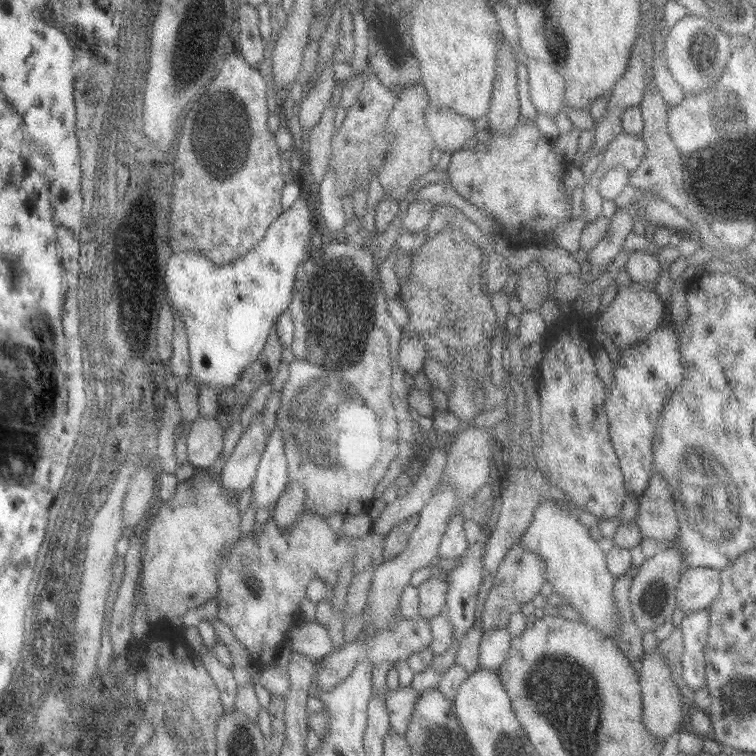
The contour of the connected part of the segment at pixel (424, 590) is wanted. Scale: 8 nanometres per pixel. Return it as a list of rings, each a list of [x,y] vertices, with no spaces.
[[[428,576],[417,587],[418,617],[429,619],[444,611],[446,586],[443,580]]]

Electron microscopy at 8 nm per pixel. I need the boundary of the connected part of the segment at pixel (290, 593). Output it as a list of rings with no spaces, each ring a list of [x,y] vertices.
[[[305,511],[287,530],[279,530],[272,520],[267,519],[258,534],[252,531],[246,538],[240,535],[226,550],[226,556],[216,564],[217,595],[213,597],[217,606],[216,619],[231,631],[235,640],[247,649],[248,654],[257,654],[257,660],[263,664],[262,668],[273,665],[275,653],[279,645],[285,642],[287,630],[299,619],[299,602],[305,598],[307,582],[315,577],[325,584],[337,580],[337,566],[329,554],[331,546],[335,546],[337,536],[339,533],[329,528],[325,519]]]

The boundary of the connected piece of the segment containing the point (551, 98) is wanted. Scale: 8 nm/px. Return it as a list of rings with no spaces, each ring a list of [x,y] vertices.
[[[526,58],[528,93],[531,104],[537,114],[545,114],[555,118],[557,113],[564,111],[562,98],[564,95],[564,80],[551,65]]]

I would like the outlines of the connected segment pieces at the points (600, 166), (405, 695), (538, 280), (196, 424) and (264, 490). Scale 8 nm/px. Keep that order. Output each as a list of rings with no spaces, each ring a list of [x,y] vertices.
[[[617,134],[607,144],[603,158],[597,164],[597,172],[601,172],[613,165],[621,165],[626,171],[633,170],[643,156],[643,140],[633,134]]]
[[[411,685],[399,686],[384,694],[383,705],[387,711],[388,732],[404,736],[417,697],[417,691]]]
[[[527,264],[519,267],[513,293],[517,296],[519,304],[522,304],[523,310],[539,312],[542,301],[551,297],[546,281],[545,268],[541,264]]]
[[[209,417],[204,421],[195,418],[191,421],[189,432],[186,436],[186,460],[193,464],[195,469],[207,469],[219,457],[221,444],[223,444],[223,429],[215,417]]]
[[[275,425],[264,444],[263,453],[254,473],[253,485],[251,484],[253,490],[252,502],[249,506],[255,507],[255,512],[258,510],[258,507],[271,508],[277,501],[277,498],[283,493],[286,482],[289,480],[287,474],[287,460],[283,452],[283,439],[281,439],[279,427]]]

